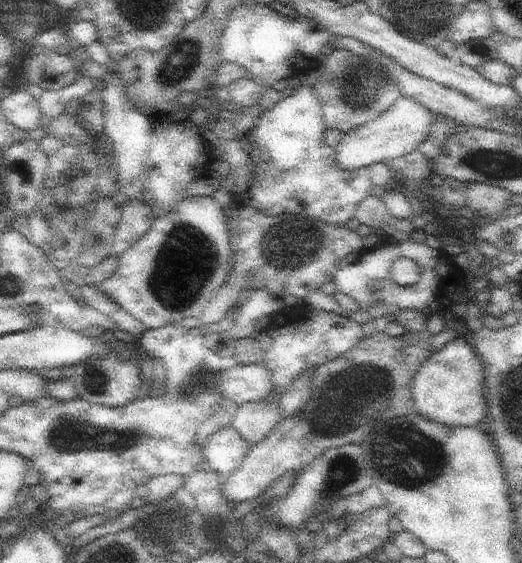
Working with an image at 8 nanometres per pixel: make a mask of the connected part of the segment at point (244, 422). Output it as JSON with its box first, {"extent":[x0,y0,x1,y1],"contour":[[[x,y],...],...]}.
{"extent":[231,396,283,444],"contour":[[[278,396],[240,405],[231,425],[252,444],[262,442],[283,419]]]}

